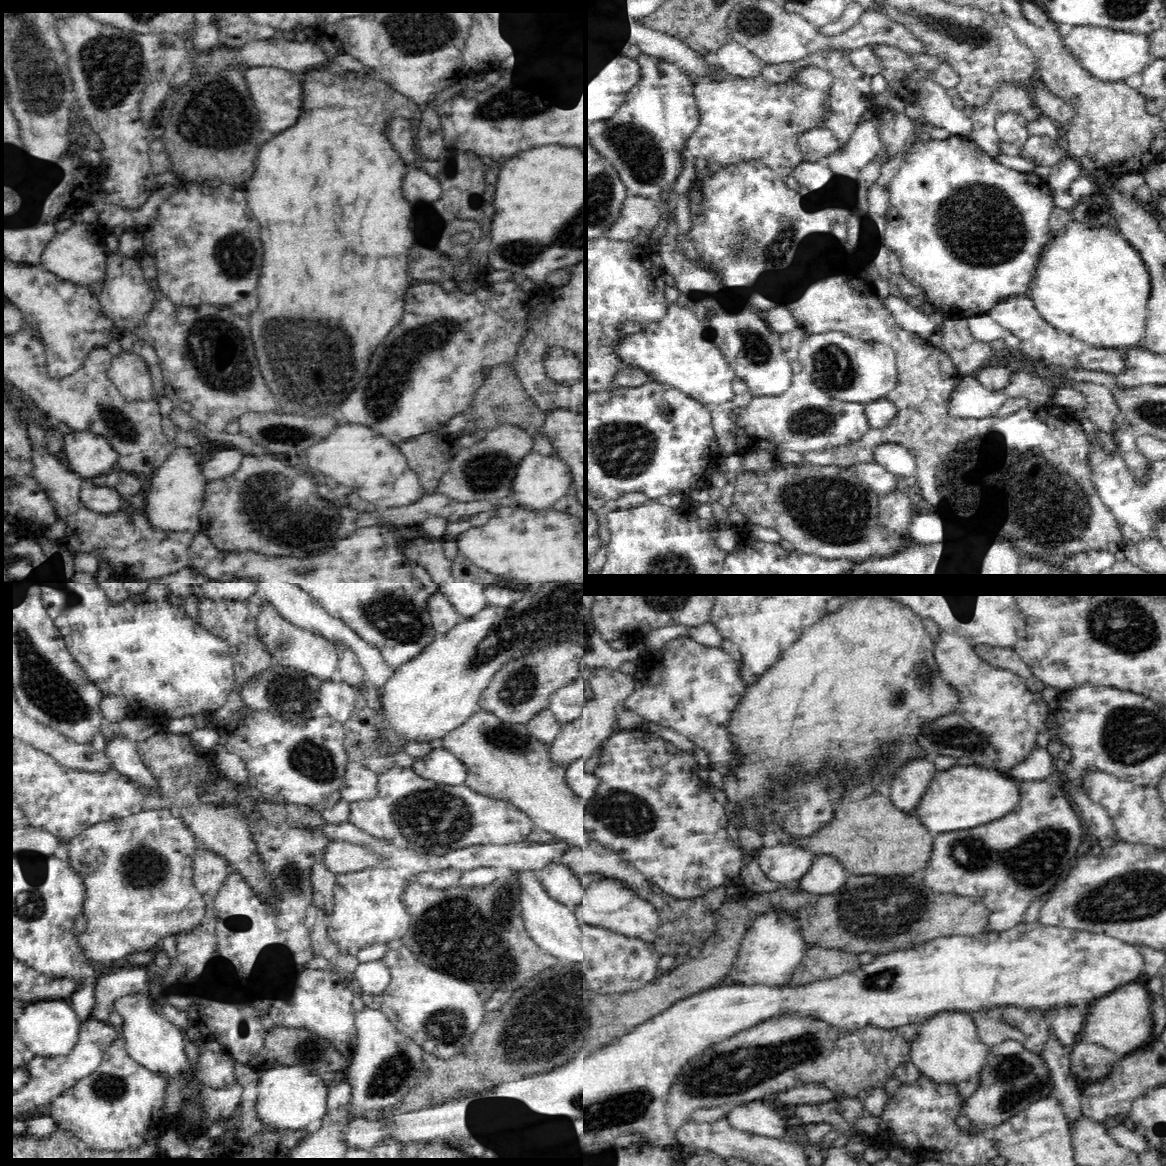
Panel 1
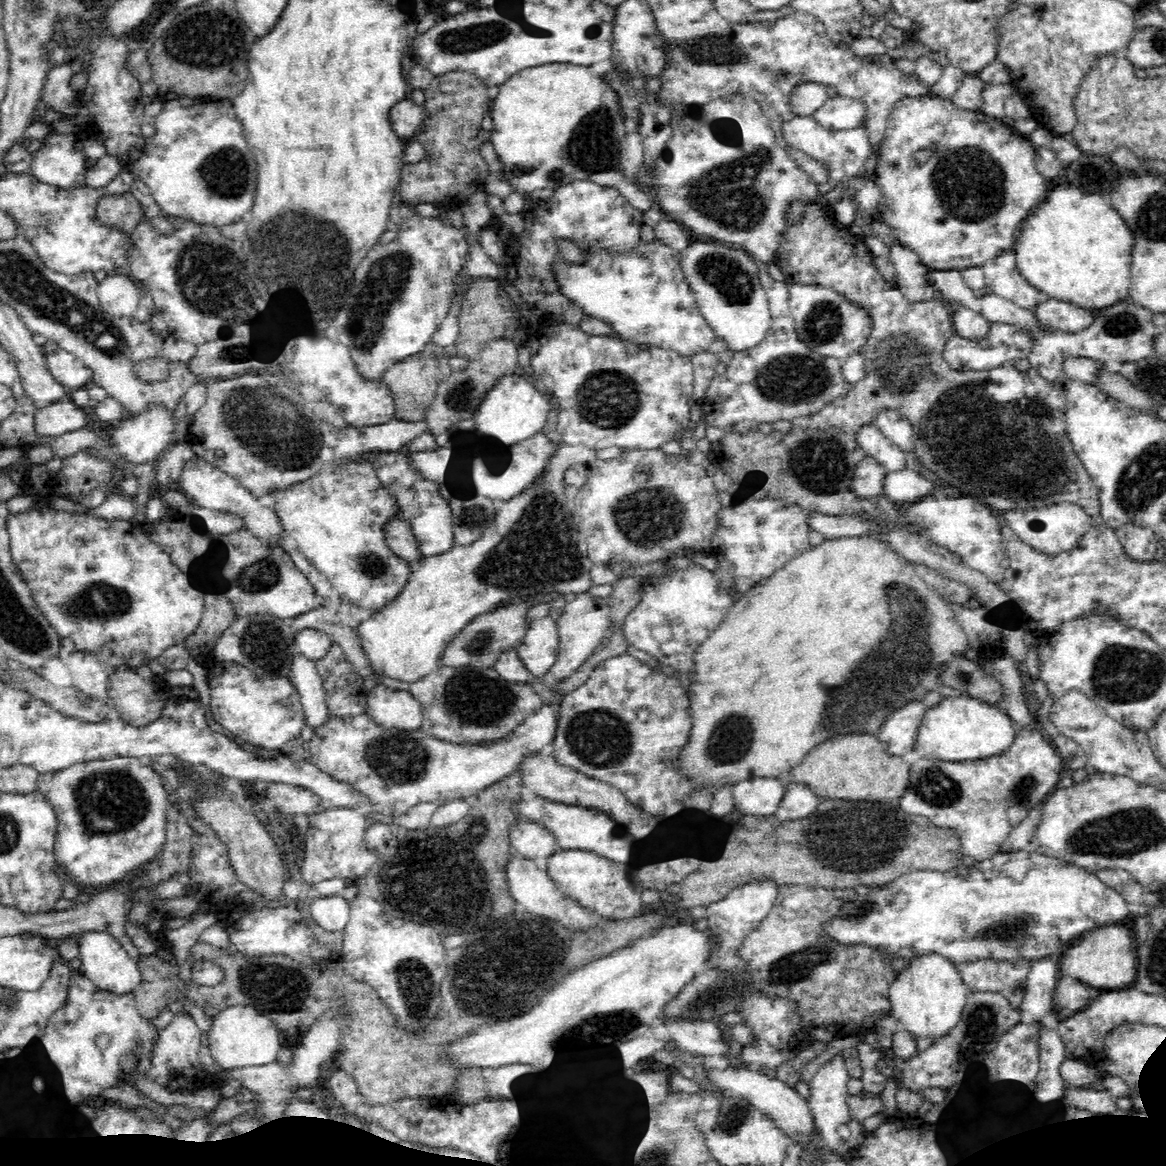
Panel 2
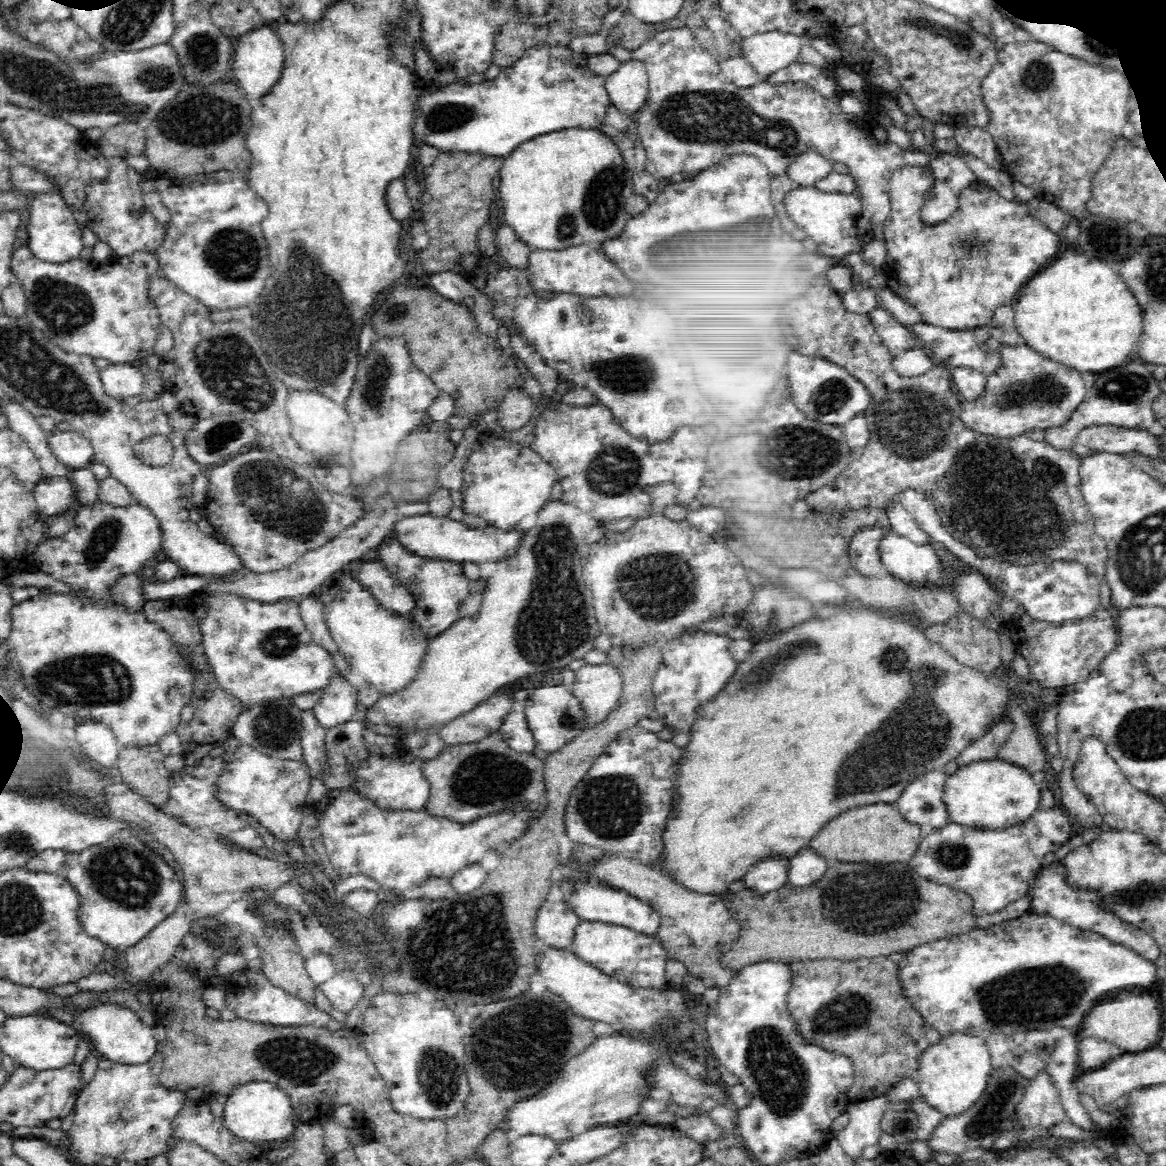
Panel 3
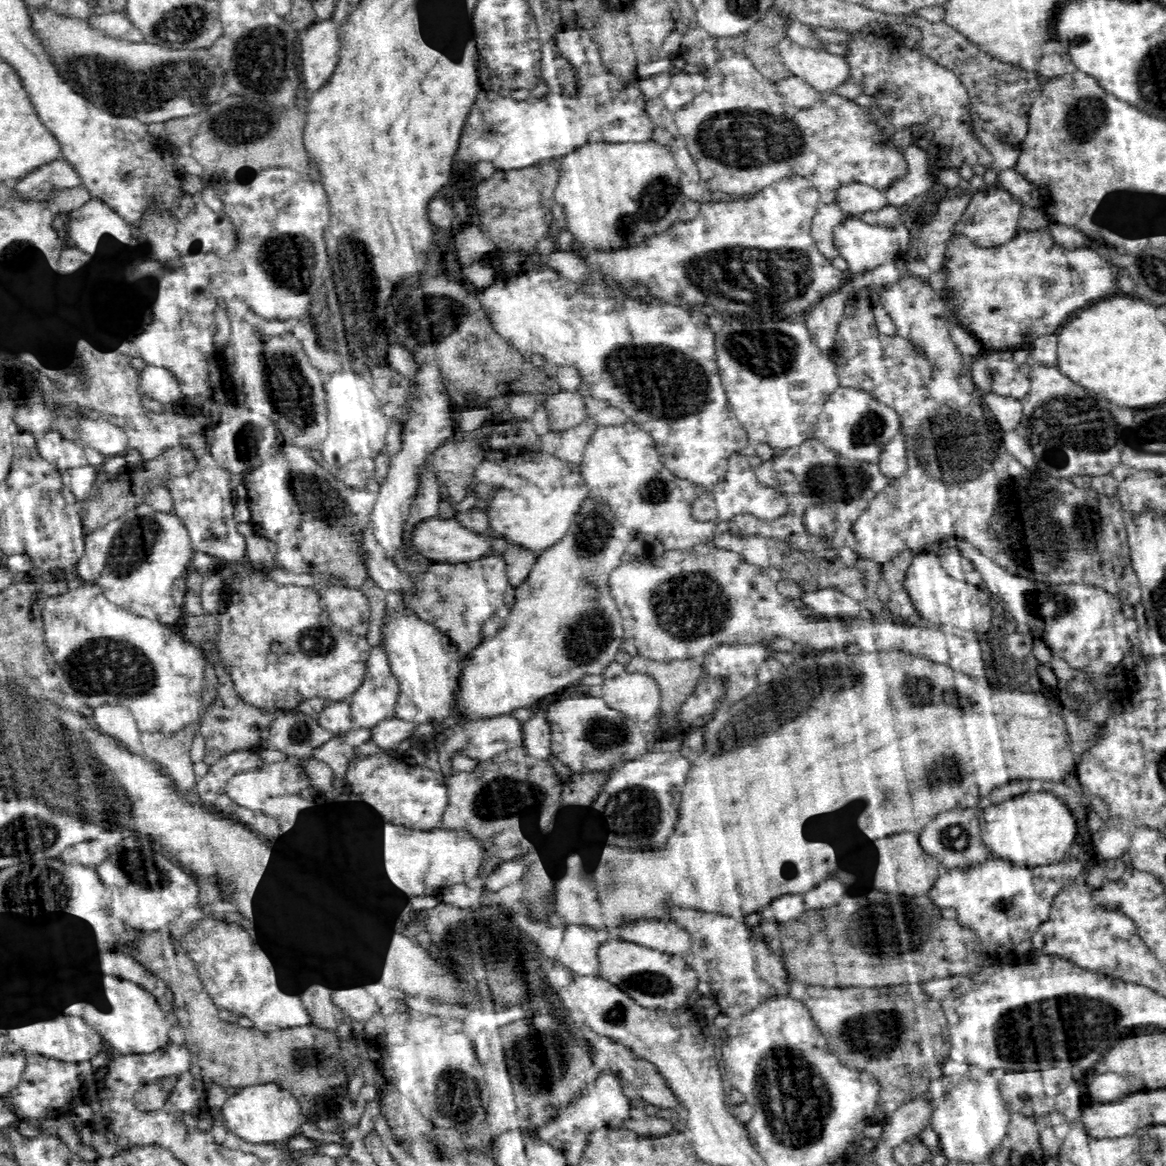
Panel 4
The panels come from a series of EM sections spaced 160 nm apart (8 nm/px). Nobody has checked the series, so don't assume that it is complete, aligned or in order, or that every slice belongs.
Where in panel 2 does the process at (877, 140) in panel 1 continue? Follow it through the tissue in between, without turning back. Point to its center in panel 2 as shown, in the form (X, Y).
(842, 114)

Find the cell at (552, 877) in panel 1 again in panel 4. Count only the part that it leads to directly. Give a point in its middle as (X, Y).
(579, 952)

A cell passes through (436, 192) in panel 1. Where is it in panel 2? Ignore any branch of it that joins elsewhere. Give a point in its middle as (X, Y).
(408, 117)

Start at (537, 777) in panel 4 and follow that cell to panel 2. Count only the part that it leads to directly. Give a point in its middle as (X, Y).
(465, 704)

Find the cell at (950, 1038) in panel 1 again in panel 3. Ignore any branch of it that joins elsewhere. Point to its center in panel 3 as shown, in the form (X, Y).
(952, 1075)

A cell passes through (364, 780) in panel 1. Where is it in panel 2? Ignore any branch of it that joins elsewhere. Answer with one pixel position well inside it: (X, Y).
(303, 674)

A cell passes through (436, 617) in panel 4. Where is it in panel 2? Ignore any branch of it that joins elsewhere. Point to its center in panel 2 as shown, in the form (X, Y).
(430, 514)

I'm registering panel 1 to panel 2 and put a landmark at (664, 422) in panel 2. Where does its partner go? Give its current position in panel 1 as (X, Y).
(679, 477)

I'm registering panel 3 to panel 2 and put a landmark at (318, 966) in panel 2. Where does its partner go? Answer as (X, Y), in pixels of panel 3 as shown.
(340, 1038)

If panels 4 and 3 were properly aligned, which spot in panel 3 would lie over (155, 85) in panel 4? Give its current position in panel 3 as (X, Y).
(98, 93)

